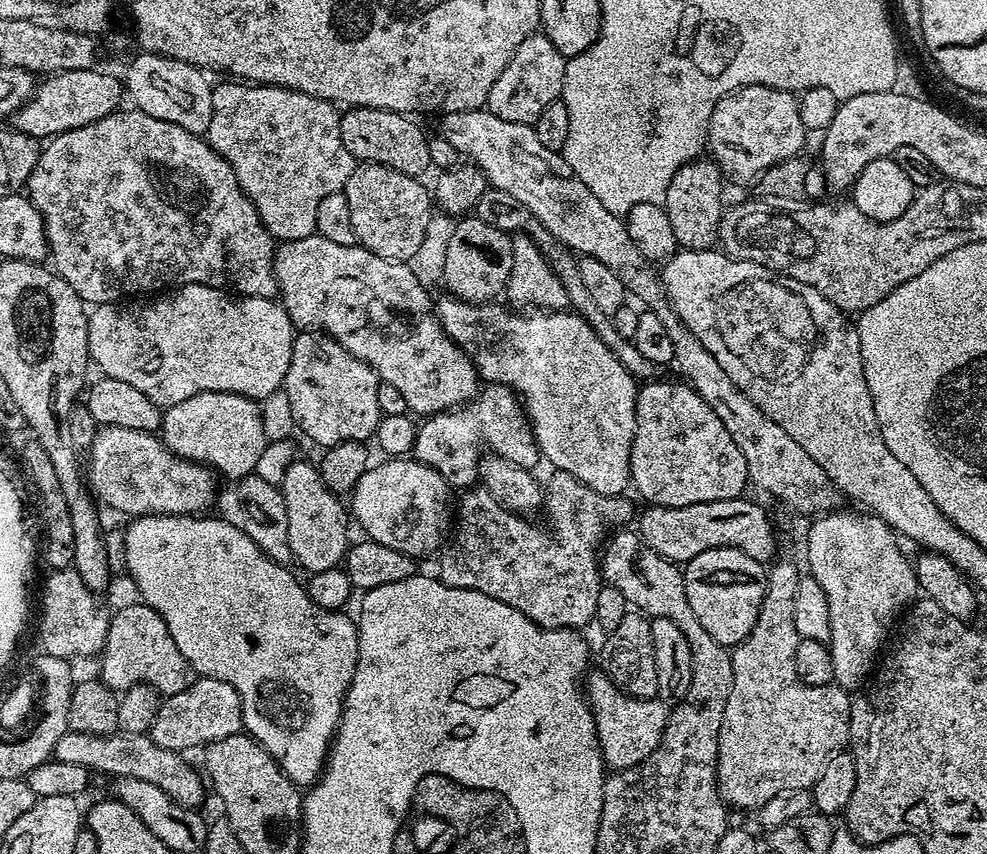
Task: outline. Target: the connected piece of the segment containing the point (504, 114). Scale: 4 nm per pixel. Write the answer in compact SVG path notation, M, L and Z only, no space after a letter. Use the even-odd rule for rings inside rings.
M533 34L530 38L526 38L526 42L522 42L522 46L514 50L514 58L506 62L506 70L498 74L498 82L494 82L488 95L487 111L494 113L498 118L506 118L506 122L535 125L538 114L542 114L542 110L546 110L550 102L561 99L564 90L565 63L565 56L554 50L554 42L550 42L550 38L542 34Z

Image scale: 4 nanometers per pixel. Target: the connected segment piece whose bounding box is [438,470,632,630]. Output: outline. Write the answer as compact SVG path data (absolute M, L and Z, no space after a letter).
M559 470L551 473L552 481L546 484L544 493L544 503L542 505L543 515L548 515L548 524L552 527L552 532L547 532L544 528L539 528L536 524L531 524L527 515L519 512L511 512L502 507L492 497L483 486L472 486L463 493L464 496L460 500L460 517L458 515L454 520L454 531L451 533L450 539L447 541L446 547L439 553L440 572L438 571L438 579L446 586L451 588L461 588L462 590L474 590L486 594L490 598L498 598L498 602L506 602L506 606L514 606L514 610L518 610L522 614L526 614L526 618L533 620L538 626L543 628L571 628L573 630L584 630L587 624L591 625L596 619L594 614L594 606L598 606L598 594L602 587L602 573L600 570L600 557L602 555L602 545L606 540L607 530L616 530L624 524L632 516L632 504L628 500L624 500L623 495L607 496L606 494L598 494L590 486L586 486L580 480L576 480L569 472Z

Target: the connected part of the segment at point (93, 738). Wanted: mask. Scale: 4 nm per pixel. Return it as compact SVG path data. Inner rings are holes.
M69 730L65 736L58 738L54 759L58 762L71 762L73 766L86 766L93 774L109 772L109 777L112 778L133 776L142 778L145 782L154 782L154 786L158 786L158 790L166 790L166 794L170 794L178 806L187 808L199 809L204 800L204 788L206 792L205 777L199 771L196 773L184 761L185 757L181 753L158 746L148 734L120 732L99 736Z

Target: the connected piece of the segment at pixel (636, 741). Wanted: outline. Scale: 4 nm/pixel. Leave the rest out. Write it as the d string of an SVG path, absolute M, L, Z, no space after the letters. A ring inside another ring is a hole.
M592 670L586 676L586 699L596 723L596 737L600 753L609 769L633 768L642 763L662 742L662 734L668 725L669 705L659 698L640 699L620 689L601 670Z

